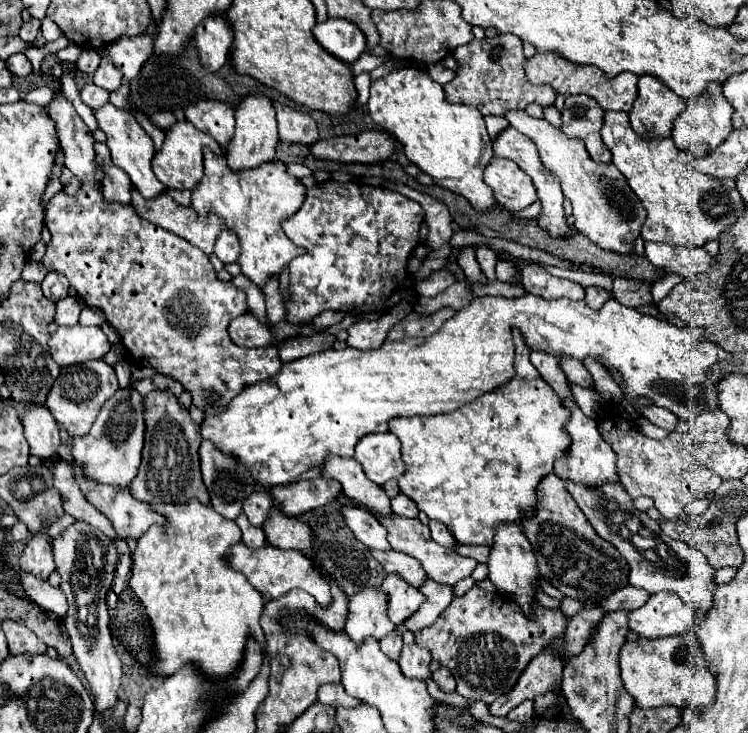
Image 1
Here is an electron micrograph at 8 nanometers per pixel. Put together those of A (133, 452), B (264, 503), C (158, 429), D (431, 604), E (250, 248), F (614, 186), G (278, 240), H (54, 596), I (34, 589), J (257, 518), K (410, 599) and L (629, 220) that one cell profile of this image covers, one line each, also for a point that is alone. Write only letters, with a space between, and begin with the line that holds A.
A
B J
C
D
E G
F L
H I
K

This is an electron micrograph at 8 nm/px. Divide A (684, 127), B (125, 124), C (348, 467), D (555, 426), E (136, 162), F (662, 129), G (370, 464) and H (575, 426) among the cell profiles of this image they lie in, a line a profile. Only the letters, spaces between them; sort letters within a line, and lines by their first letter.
A
B E
C
D
F
G
H

